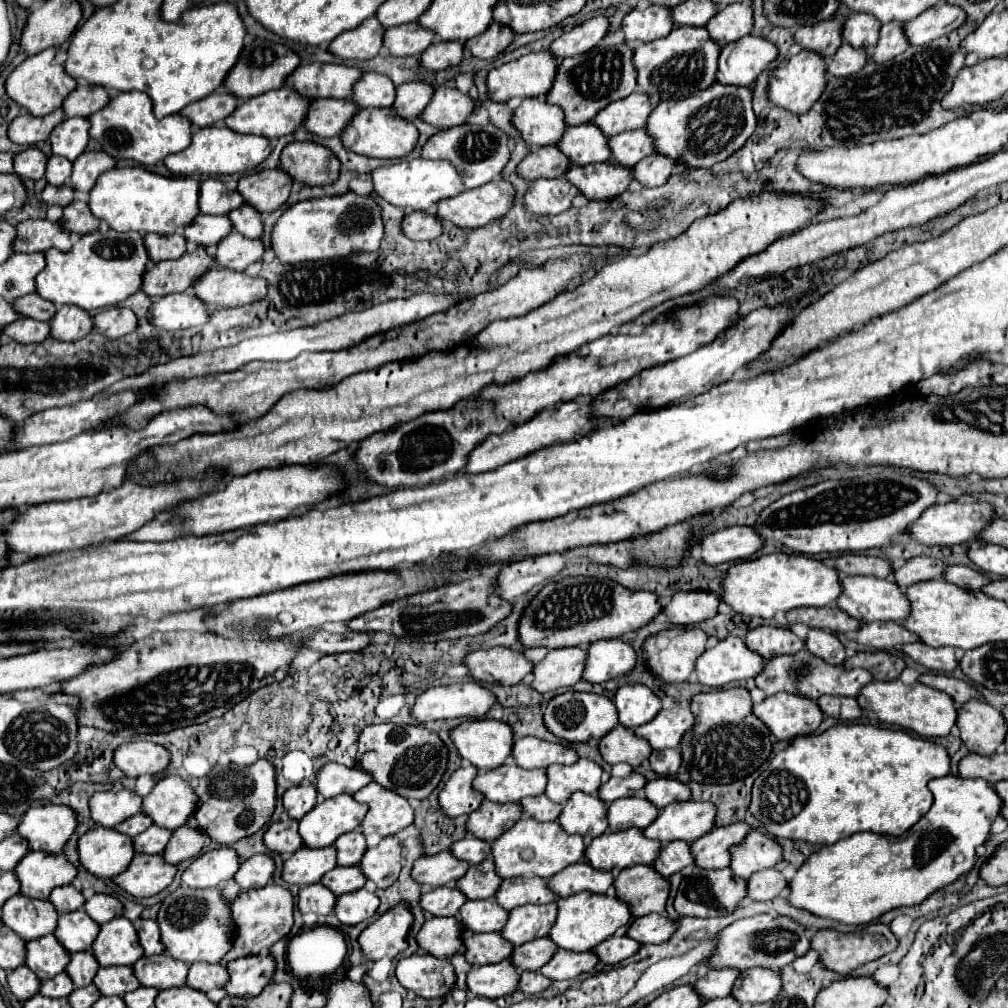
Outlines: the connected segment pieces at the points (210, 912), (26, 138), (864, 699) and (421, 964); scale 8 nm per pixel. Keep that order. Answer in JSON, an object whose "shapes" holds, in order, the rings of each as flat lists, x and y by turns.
{"shapes":[[[179,886,175,892,167,894,159,908,157,924,161,928,161,942,165,950,181,962,221,962,229,952,235,936,235,922,231,916,231,902,225,900,219,888,189,888]],[[61,108,53,110,53,114,47,114,45,118,35,118,31,114,17,116,9,124,9,138,13,142,27,142,27,144,37,144,49,140,53,128,65,120,65,112]],[[899,678,889,682,869,682,859,698,859,706,873,710,879,720,887,724,901,726,903,730,909,730,921,738,935,738,935,736,947,736,951,728,957,722,957,706,949,694,943,694,931,686,925,686,921,682,915,682,913,686,903,684]],[[417,952,399,960,395,974,401,986,427,1000,449,994,457,980,451,958,435,958,427,952]]]}

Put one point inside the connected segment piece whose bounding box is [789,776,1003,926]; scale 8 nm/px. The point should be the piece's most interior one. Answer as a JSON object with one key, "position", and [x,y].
{"position":[856,880]}

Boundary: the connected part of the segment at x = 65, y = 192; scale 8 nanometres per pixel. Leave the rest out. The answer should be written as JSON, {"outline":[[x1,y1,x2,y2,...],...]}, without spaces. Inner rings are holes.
{"outline":[[47,184,47,188,43,190,43,200,49,202,49,204,69,206,69,202,73,202,73,198,75,198,75,190,69,184,65,184,65,186,51,186,51,184]]}

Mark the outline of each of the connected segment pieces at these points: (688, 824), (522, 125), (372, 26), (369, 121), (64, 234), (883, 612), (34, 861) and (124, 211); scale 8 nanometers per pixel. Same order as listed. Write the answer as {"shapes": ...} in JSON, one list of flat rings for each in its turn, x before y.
{"shapes":[[[673,802,665,806,657,820,643,832,647,838,659,840,663,844,673,840,693,842,715,826,715,814,717,806,713,802]],[[525,98,515,110,513,124,531,148,557,144,567,130,563,110,543,102,543,98]],[[377,16,367,18,357,30,349,30,345,34,339,34,329,50,339,58,357,58,357,60,369,60,375,58,383,46,385,28,377,20]],[[363,108,361,112,357,112,355,120,343,130,341,138,345,140,345,146,357,154,391,160,391,158,403,158,415,148,419,140,419,130,409,120,397,116,393,108,381,108,381,110]],[[23,220,17,224,17,252,45,252,49,248,57,250,69,250,71,244,71,234,59,224,59,222,49,222,49,220]],[[841,576,843,594,837,600,837,606,845,610,849,616,873,622,873,620,893,620,903,622,911,614,911,602,907,594,897,586,893,578,873,578,873,576]],[[29,852,15,868,21,882,21,894,29,898,47,900,57,886,71,884,79,870,65,858,65,854,41,854]],[[139,166,113,168,103,172,89,192,89,208,93,216,107,220,113,230,173,234,175,230,189,226,199,216,199,186,199,180,191,176,165,178]]]}

